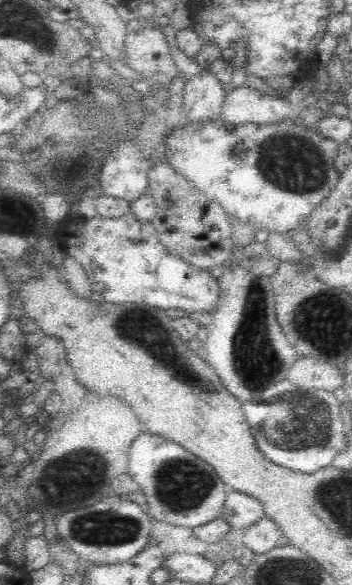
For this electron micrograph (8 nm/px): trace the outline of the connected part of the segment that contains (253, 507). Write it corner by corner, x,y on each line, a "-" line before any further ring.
227,490
220,518
235,531
244,531
264,517
261,503
243,492

